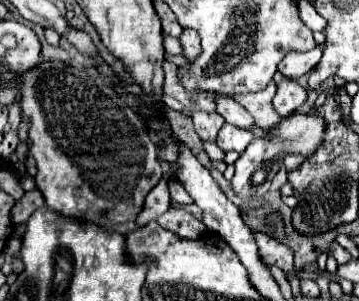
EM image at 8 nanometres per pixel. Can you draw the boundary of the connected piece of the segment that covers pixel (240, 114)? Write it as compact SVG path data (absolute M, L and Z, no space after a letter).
M217 96L217 112L225 118L225 122L237 126L237 128L247 128L253 130L257 124L253 116L231 96Z

